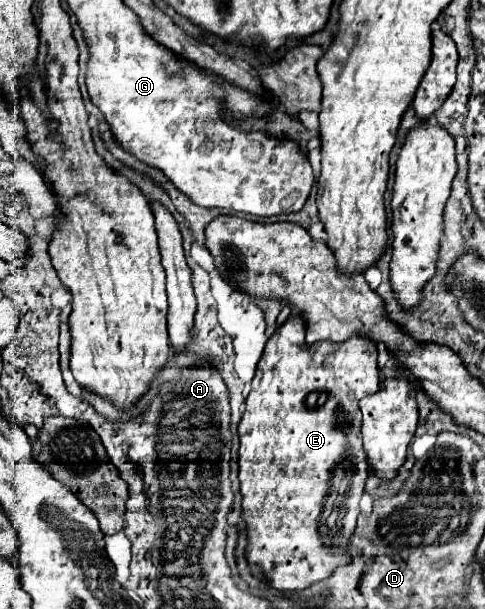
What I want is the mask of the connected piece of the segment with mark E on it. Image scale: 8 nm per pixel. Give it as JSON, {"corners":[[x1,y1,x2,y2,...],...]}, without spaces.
{"corners":[[294,312,282,326,278,326,276,332,266,342,264,354,252,378,250,394,246,398,246,410,238,426,238,434,240,434,240,476,238,478,240,478,242,508,244,508,242,518,248,528,248,550,246,550,248,564,254,576,264,574,270,580,270,584,282,592,308,588,328,578,334,568,350,562,350,556,346,554,346,546,356,528,356,518,360,514,358,502,364,492,364,482,368,478,368,456,364,454,364,448,360,442,362,414,358,410,358,402,360,398,370,396,380,388,376,358,378,358,378,348,376,348,376,342,372,342,370,338,348,338,346,342,316,342,316,346,308,346,304,340,304,318,300,318,300,312]]}

